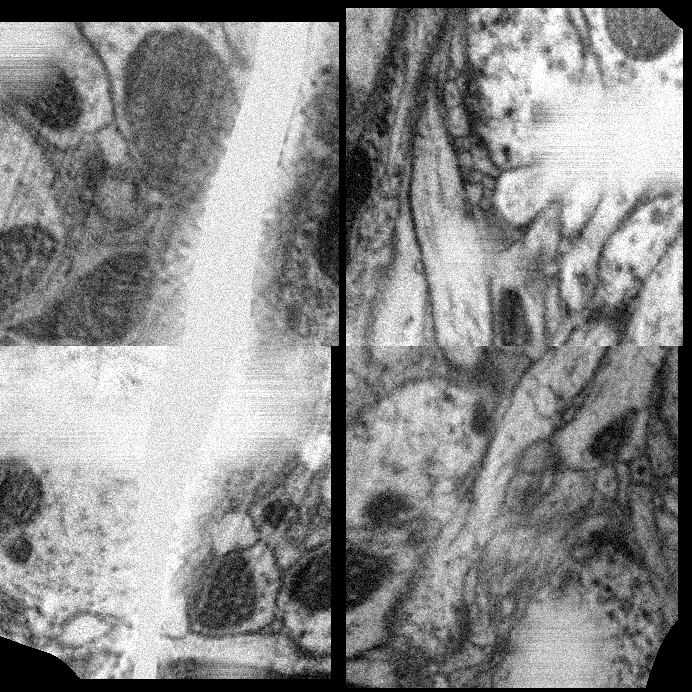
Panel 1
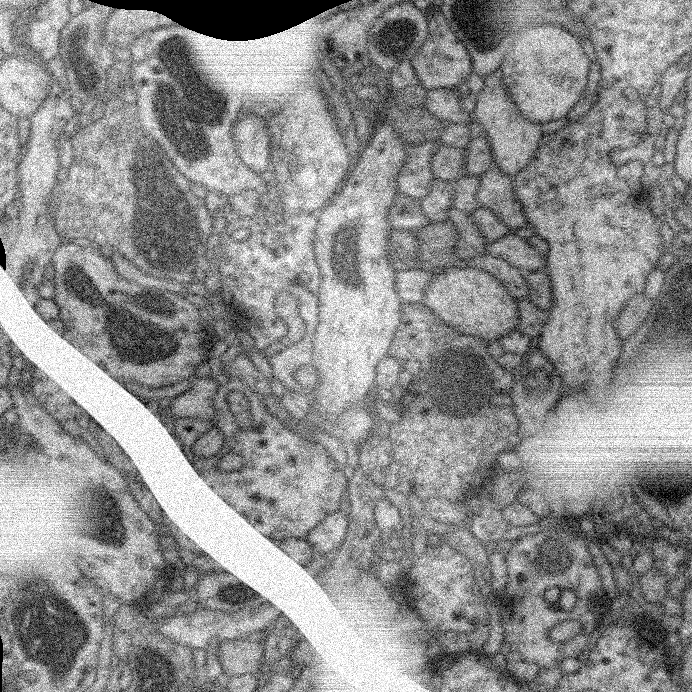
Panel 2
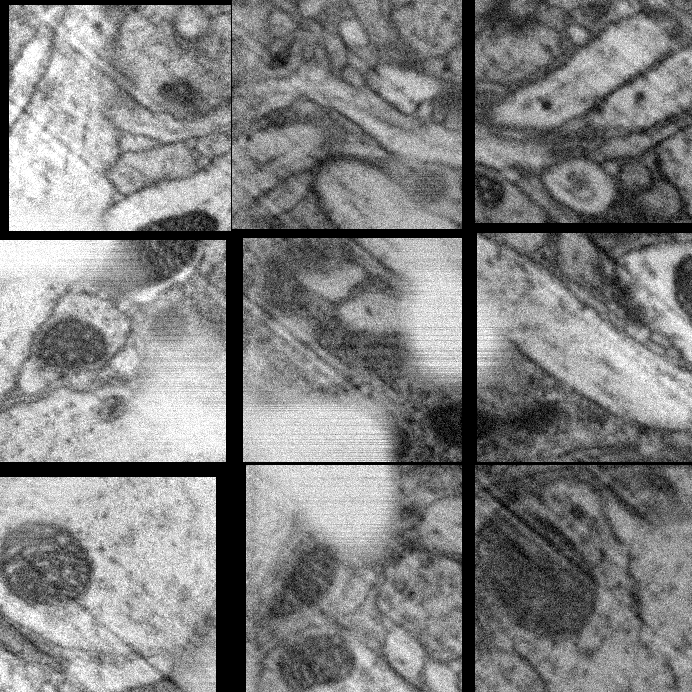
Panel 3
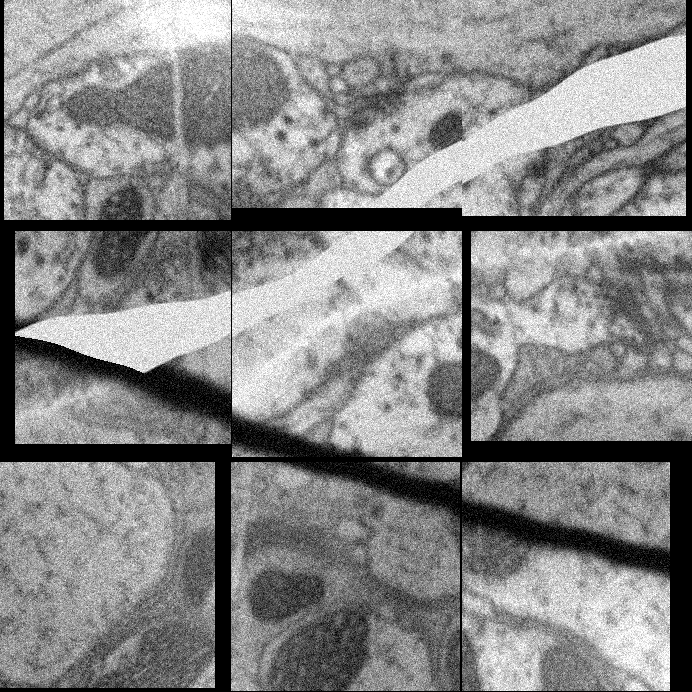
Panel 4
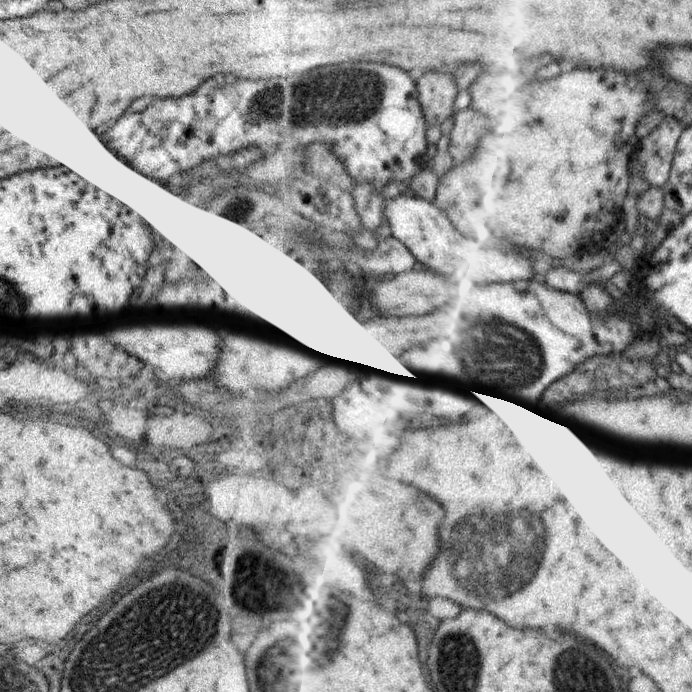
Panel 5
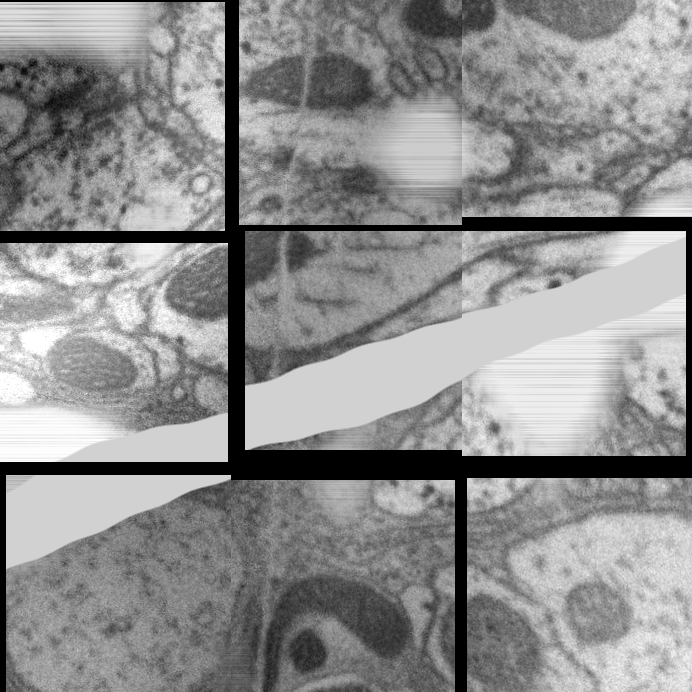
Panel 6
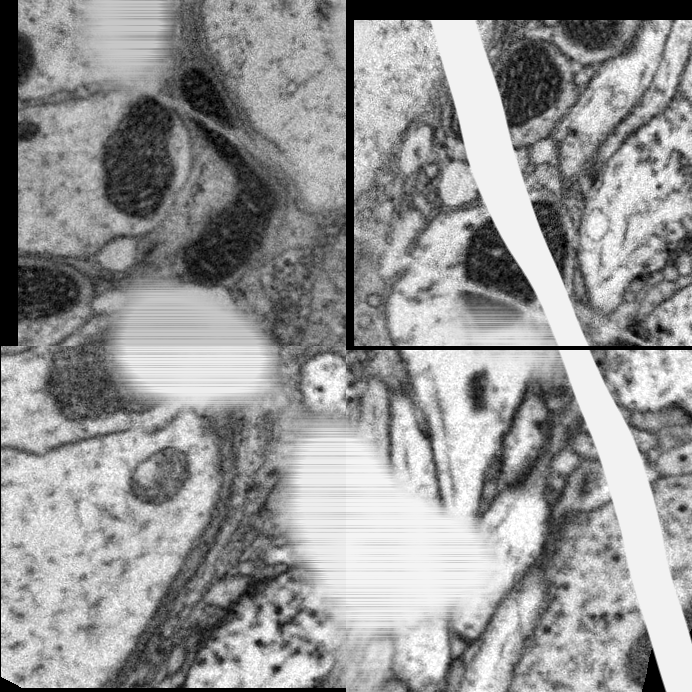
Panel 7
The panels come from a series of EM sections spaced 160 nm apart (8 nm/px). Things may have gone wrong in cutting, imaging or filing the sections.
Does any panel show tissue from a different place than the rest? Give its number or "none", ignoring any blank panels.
2

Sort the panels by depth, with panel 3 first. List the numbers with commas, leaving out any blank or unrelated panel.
3, 1, 7, 6, 4, 5

